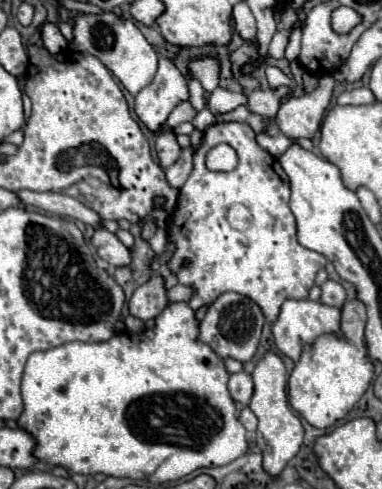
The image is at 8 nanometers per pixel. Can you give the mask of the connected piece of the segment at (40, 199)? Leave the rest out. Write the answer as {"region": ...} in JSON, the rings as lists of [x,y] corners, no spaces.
{"region":[[[18,191],[16,193],[22,205],[34,205],[38,209],[44,209],[52,215],[60,215],[60,217],[72,217],[78,219],[94,229],[102,227],[102,219],[98,213],[94,213],[92,209],[88,209],[86,205],[82,205],[80,201],[76,201],[74,197],[68,195],[58,195],[58,193],[36,193],[36,191]]]}

